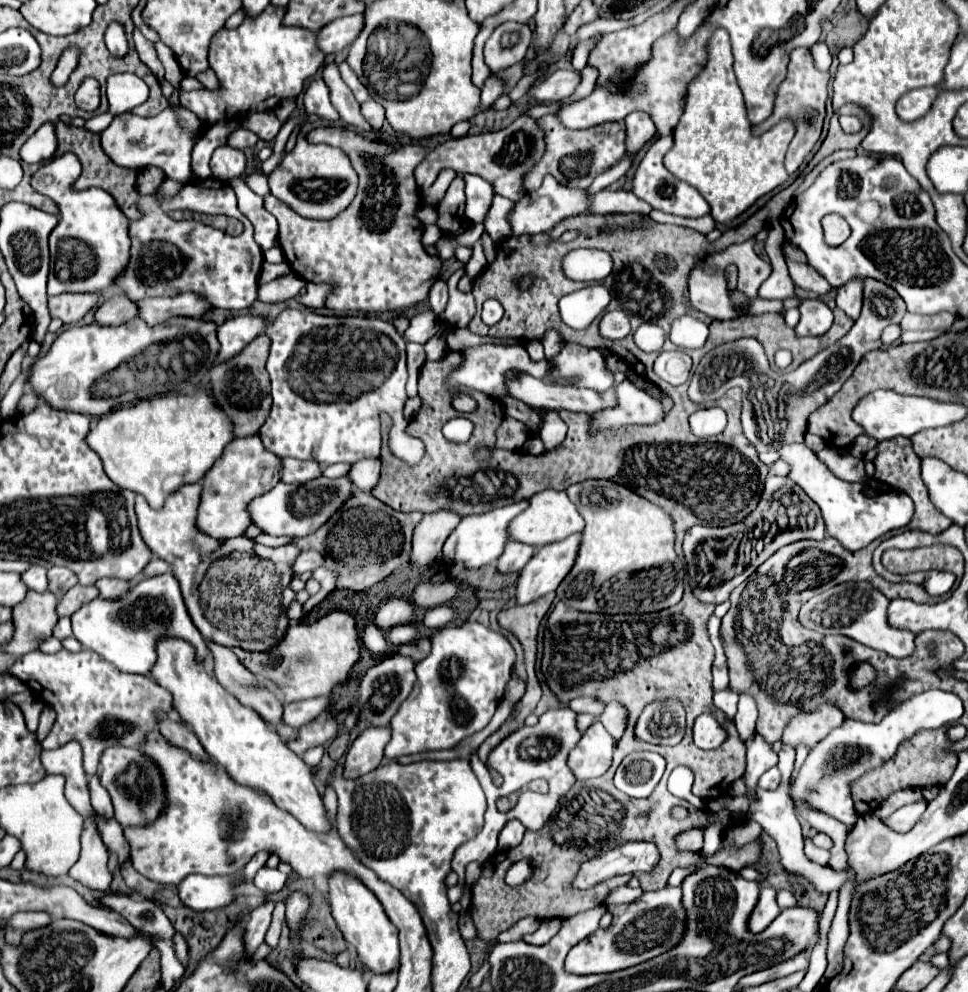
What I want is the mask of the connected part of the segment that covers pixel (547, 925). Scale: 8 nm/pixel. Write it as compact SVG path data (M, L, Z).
M553 918L553 920L543 920L541 922L541 928L533 934L527 934L523 940L529 942L529 944L535 944L535 946L541 946L541 944L547 944L561 928L561 920Z

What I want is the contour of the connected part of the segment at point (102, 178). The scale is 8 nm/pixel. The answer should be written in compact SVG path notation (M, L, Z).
M57 124L57 140L59 140L59 148L57 148L57 156L65 154L65 152L73 152L83 166L81 176L77 178L75 186L77 190L85 190L91 186L99 186L103 190L107 190L115 200L117 206L123 210L123 214L129 220L135 220L141 216L141 210L137 208L137 200L139 200L139 190L135 190L135 182L137 182L137 172L131 168L123 168L117 166L115 162L111 162L111 158L107 158L107 154L101 148L101 138L95 132L89 132L85 128L75 128L69 124Z

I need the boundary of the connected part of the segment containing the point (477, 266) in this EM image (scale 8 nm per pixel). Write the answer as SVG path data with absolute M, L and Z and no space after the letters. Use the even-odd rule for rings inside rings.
M477 240L477 242L475 242L475 248L473 248L473 256L471 256L471 260L465 264L465 274L467 274L469 278L477 278L477 276L485 270L485 266L487 266L487 262L485 262L485 258L483 258L483 246L481 246L481 240Z

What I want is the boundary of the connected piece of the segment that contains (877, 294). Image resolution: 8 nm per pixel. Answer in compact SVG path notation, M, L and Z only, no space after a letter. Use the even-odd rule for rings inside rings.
M865 278L865 298L863 298L863 310L861 316L855 320L855 326L831 348L825 348L823 352L815 354L807 362L803 362L797 370L783 376L783 380L789 384L789 396L787 396L787 430L785 430L785 442L803 442L803 436L807 432L807 418L823 406L829 398L833 398L841 386L847 382L847 378L853 374L855 364L861 362L861 358L871 352L879 350L883 346L881 332L889 324L899 324L905 316L907 308L905 302L895 294L895 290L883 282L877 282L873 278Z

